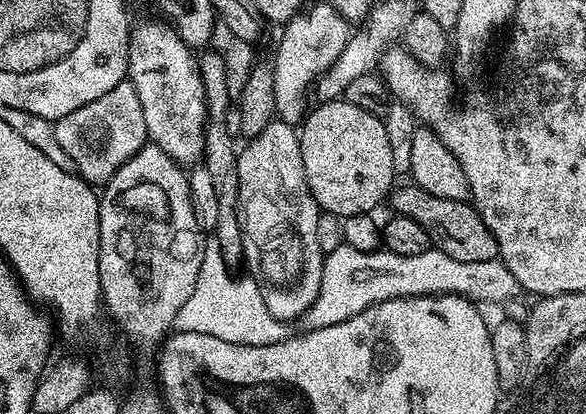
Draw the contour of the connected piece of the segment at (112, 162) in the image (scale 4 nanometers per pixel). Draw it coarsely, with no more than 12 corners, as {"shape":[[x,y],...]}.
{"shape":[[130,79],[54,122],[95,187],[149,141]]}

